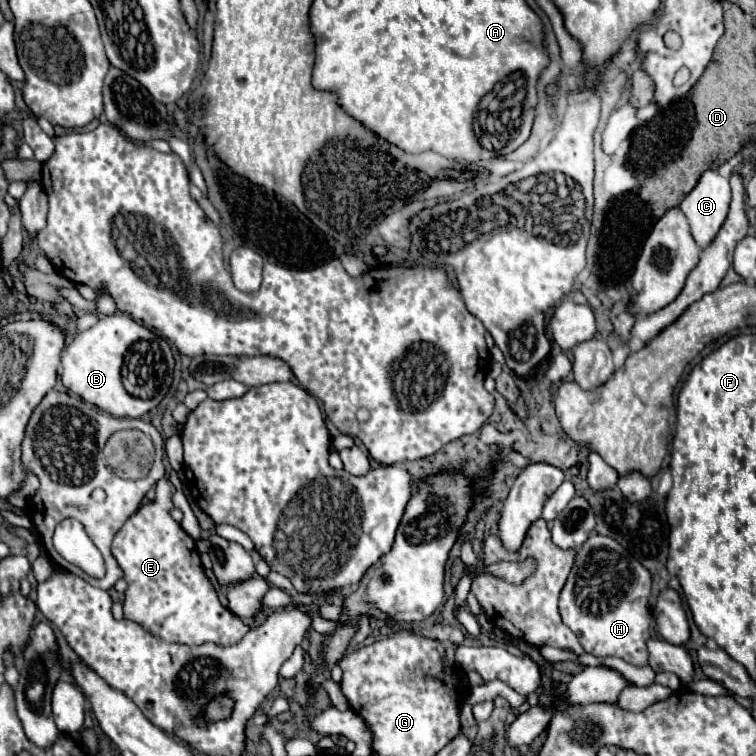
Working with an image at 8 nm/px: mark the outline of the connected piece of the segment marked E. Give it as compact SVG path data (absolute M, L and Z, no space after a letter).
M160 479L156 483L156 499L142 505L112 541L112 555L128 583L124 617L168 643L202 645L210 641L234 645L250 627L220 605L212 583L204 575L194 541L170 517L172 507L172 487L168 479Z

